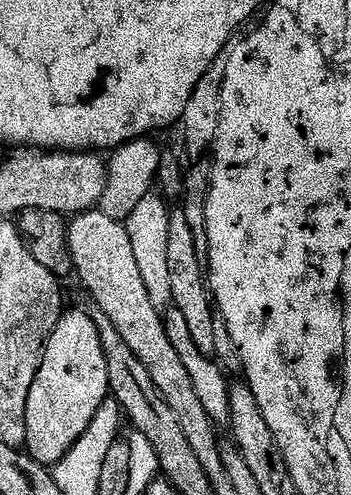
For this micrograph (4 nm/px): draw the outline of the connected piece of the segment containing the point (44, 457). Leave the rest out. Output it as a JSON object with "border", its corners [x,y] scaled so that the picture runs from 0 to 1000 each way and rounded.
{"border":[[[185,628],[125,701],[125,721],[74,812],[74,911],[114,937],[157,941],[245,877],[279,820],[311,806],[308,733],[259,636]]]}

